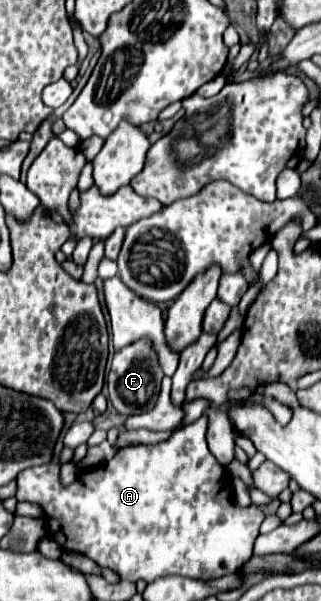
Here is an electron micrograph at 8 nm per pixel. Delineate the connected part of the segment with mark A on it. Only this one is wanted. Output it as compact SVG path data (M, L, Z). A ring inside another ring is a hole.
M201 417L189 425L185 425L183 429L171 433L169 439L161 441L161 443L155 443L155 445L135 445L135 447L125 447L125 449L119 449L119 453L103 463L103 465L95 465L95 467L89 467L85 471L79 473L79 477L71 483L71 485L63 485L61 479L59 479L59 463L45 463L45 465L39 465L39 467L31 467L31 469L25 469L23 473L19 473L17 477L17 501L29 501L29 503L35 503L43 509L43 519L45 519L45 525L47 525L47 535L63 549L63 551L75 551L75 553L81 553L89 559L93 559L99 567L103 569L111 569L119 575L121 581L155 581L155 577L165 577L165 575L181 575L181 577L223 577L227 573L233 573L235 569L239 569L239 565L247 563L253 555L253 543L259 535L259 525L263 523L265 519L265 513L261 507L257 505L249 505L245 509L241 509L239 505L235 505L235 501L231 501L231 485L229 485L229 493L223 493L223 487L227 483L227 471L225 467L215 461L214 455L207 449L207 441L205 441L205 433L207 433L207 419Z

